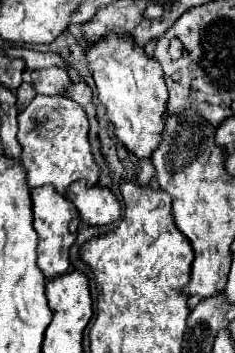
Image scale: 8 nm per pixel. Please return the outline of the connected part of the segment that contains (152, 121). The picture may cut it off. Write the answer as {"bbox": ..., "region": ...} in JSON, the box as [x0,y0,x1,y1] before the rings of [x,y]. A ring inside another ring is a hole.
{"bbox":[85,33,167,159],"region":[[[109,33],[107,37],[93,41],[87,45],[85,55],[93,69],[91,75],[97,85],[97,97],[107,107],[109,119],[115,123],[115,137],[139,159],[151,157],[153,149],[161,141],[161,131],[165,127],[163,113],[167,103],[167,87],[159,61],[147,55],[145,49],[127,33]]]}

